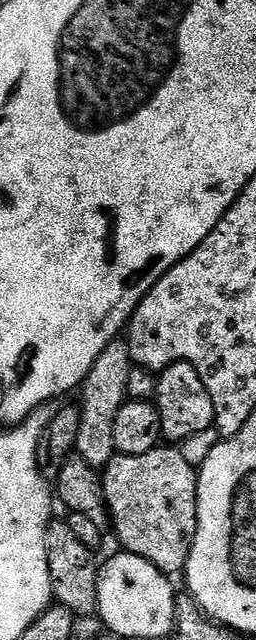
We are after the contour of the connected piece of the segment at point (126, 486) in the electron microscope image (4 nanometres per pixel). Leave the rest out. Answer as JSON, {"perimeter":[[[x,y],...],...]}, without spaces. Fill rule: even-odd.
{"perimeter":[[[158,447],[146,455],[121,453],[113,457],[102,471],[102,480],[110,525],[113,530],[116,528],[116,537],[120,540],[119,548],[154,563],[154,567],[158,567],[163,573],[183,574],[190,547],[194,543],[194,535],[198,531],[197,472],[197,466],[186,463],[176,447]]]}

